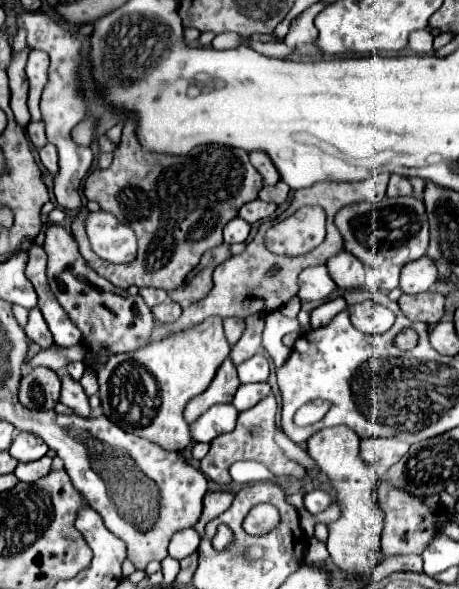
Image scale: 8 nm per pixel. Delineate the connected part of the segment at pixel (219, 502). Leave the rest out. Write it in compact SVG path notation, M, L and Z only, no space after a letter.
M210 491L204 495L204 509L202 509L202 515L198 519L198 523L194 525L194 529L202 535L204 533L204 525L208 521L212 521L214 517L218 517L220 513L224 513L230 503L232 503L234 495L230 491Z

